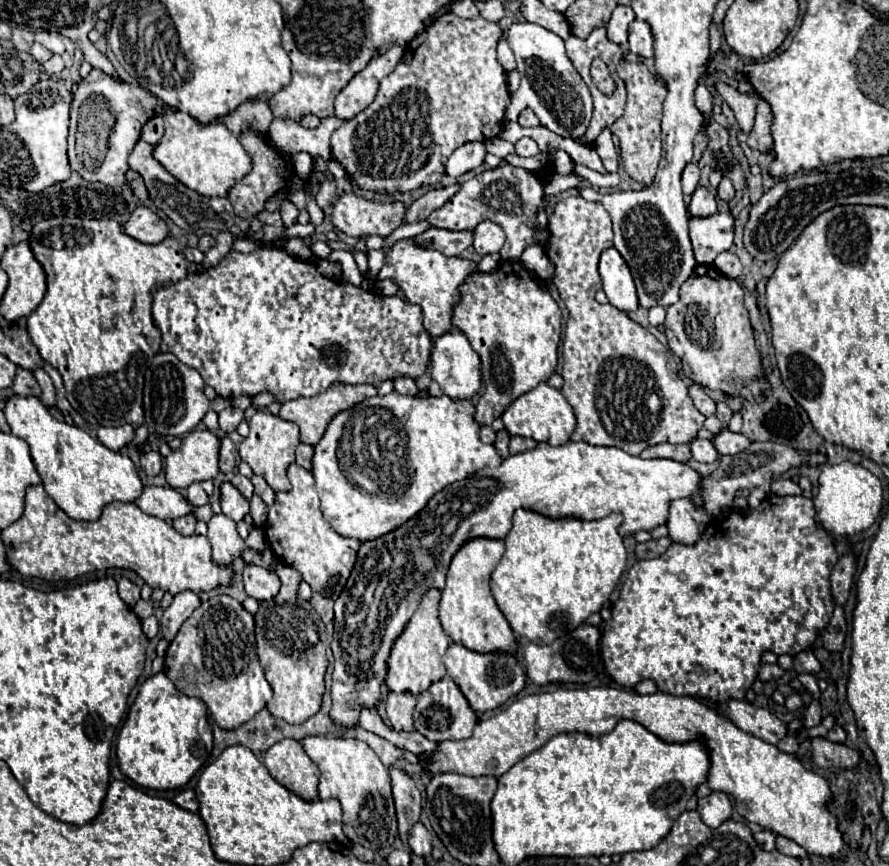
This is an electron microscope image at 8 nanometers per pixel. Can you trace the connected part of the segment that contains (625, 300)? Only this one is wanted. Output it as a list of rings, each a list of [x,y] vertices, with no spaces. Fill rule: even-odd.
[[[615,247],[605,249],[601,253],[599,273],[603,279],[603,291],[607,293],[609,303],[625,313],[637,311],[639,303],[637,303],[637,293],[635,293],[631,271]]]

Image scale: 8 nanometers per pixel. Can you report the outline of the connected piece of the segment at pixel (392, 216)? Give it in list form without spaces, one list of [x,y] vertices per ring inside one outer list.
[[[343,193],[333,205],[331,223],[349,237],[379,235],[385,239],[405,223],[405,213],[407,205],[403,201],[377,203],[355,193]]]

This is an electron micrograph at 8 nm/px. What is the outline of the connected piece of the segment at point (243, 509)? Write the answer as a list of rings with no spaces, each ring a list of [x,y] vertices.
[[[225,481],[221,485],[221,509],[233,521],[243,521],[243,517],[249,513],[249,501],[239,495],[239,491],[235,491],[231,483]]]

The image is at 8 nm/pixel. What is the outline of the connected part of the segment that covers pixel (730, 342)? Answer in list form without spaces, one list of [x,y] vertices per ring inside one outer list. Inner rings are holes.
[[[697,265],[693,275],[683,283],[679,303],[667,307],[665,335],[669,341],[669,349],[677,357],[681,357],[683,371],[691,381],[713,391],[721,391],[725,395],[739,395],[749,403],[761,403],[771,395],[771,383],[767,381],[761,355],[755,345],[749,311],[745,309],[745,291],[739,281],[727,279],[723,273],[715,271],[713,265]]]

